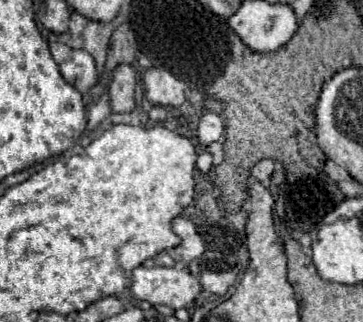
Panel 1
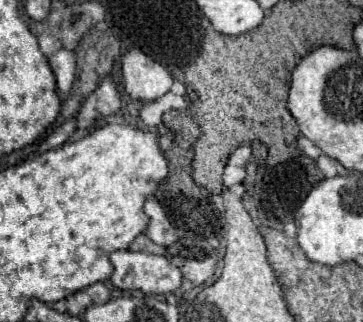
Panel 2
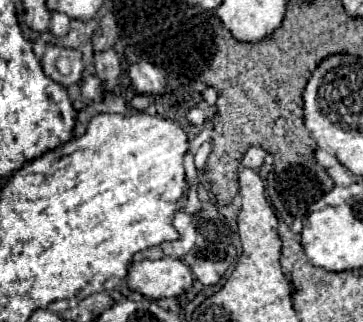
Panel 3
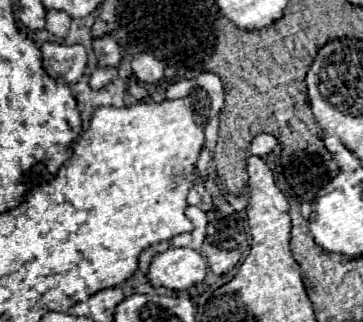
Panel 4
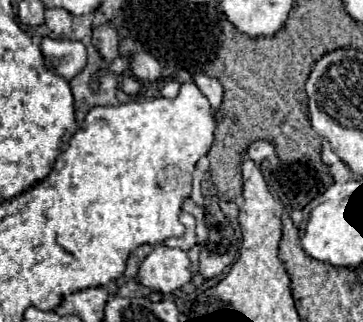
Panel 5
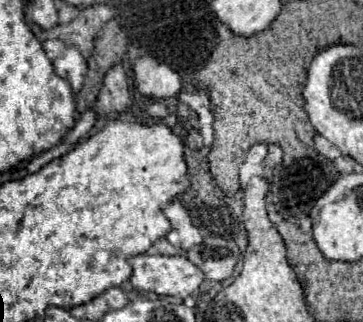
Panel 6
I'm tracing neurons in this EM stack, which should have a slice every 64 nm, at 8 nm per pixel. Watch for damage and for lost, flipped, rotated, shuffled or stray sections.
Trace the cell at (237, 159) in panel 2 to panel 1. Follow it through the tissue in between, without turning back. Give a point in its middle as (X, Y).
(262, 172)

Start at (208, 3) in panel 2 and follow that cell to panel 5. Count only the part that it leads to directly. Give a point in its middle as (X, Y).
(259, 8)

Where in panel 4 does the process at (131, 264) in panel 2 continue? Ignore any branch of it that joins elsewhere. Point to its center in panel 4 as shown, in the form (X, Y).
(178, 269)

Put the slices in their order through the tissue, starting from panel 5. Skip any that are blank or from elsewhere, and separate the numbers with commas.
5, 4, 3, 1, 6, 2

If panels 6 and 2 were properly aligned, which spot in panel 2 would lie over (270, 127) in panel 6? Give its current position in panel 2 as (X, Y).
(259, 130)

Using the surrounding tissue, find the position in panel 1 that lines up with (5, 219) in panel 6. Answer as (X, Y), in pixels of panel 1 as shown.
(3, 218)

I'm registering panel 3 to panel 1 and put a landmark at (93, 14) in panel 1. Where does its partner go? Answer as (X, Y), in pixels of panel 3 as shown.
(74, 7)

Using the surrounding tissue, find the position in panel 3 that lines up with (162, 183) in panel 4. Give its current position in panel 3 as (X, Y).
(157, 192)

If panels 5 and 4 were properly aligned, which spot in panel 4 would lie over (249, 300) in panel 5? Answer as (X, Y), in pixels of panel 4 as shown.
(265, 295)

